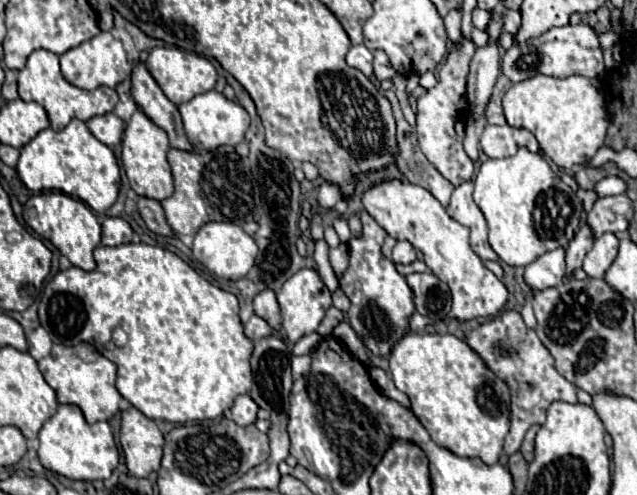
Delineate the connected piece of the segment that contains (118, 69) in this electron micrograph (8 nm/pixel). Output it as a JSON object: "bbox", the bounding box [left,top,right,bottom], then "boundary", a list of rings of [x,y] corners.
{"bbox":[61,31,131,89],"boundary":[[[101,31],[89,41],[83,41],[75,49],[69,49],[61,55],[61,73],[71,81],[71,85],[79,89],[97,89],[99,85],[117,87],[123,79],[131,75],[131,65],[127,61],[127,53],[119,39],[113,39],[111,33]]]}

